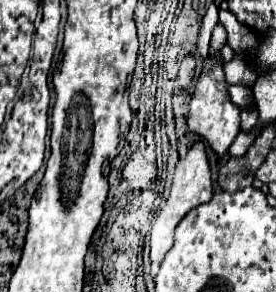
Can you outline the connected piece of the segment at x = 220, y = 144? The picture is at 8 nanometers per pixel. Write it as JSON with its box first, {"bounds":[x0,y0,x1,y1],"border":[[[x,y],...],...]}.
{"bounds":[188,56,240,156],"border":[[[218,56],[216,62],[212,58],[206,58],[202,76],[198,80],[196,92],[192,96],[190,102],[190,116],[188,116],[188,130],[200,138],[204,138],[204,142],[218,154],[224,156],[230,148],[230,144],[234,142],[234,138],[240,132],[240,108],[234,106],[228,98],[226,92],[228,84],[224,80],[224,72],[222,72],[222,58]]]}

